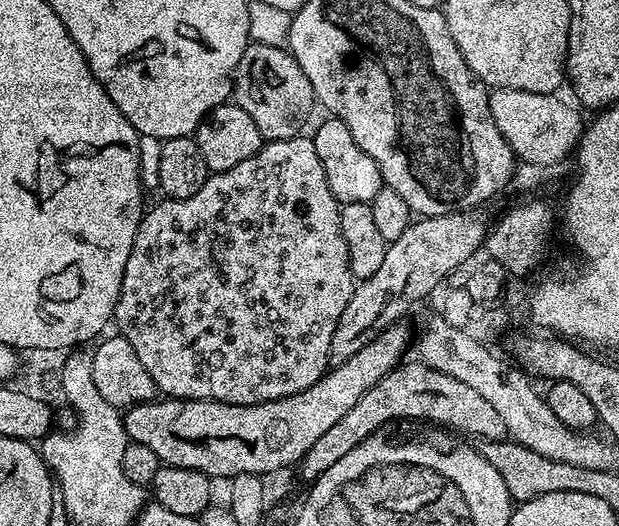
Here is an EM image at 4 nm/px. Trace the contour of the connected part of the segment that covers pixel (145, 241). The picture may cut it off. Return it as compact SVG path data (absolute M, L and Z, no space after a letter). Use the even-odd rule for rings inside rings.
M298 135L291 139L265 141L261 150L251 155L251 159L243 159L239 167L210 175L195 195L187 199L161 199L150 213L148 210L142 216L131 247L131 259L127 259L127 271L123 271L115 326L116 332L135 347L135 355L139 355L143 367L147 367L147 375L151 375L165 397L254 405L295 395L311 387L325 374L330 368L331 337L355 286L347 259L347 243L343 243L343 231L339 231L340 214L341 205L335 195L331 195L331 187L327 187L327 175L323 175L323 163L319 163L315 143L308 136Z

